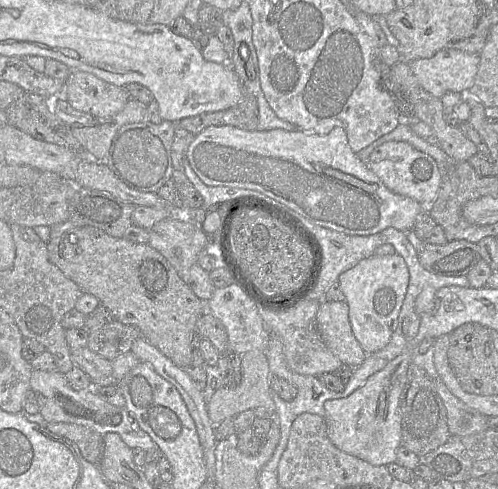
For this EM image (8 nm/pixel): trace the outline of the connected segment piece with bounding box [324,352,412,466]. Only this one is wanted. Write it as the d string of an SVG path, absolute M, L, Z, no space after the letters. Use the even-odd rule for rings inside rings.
M404 352L371 375L348 397L325 401L327 435L338 449L374 466L396 462L397 449L401 445L400 397L411 363L412 352Z

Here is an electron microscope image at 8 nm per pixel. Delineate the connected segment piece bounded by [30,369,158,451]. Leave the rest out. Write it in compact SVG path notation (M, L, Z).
M32 370L30 388L37 395L39 413L48 423L71 423L88 427L95 432L104 435L106 433L117 433L122 440L131 448L142 450L157 449L157 444L143 431L133 419L125 407L117 407L105 401L95 389L75 390L64 374L54 371Z

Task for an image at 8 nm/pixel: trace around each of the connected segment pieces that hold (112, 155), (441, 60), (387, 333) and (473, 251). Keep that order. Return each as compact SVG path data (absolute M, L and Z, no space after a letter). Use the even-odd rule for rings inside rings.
M149 121L123 125L115 134L106 157L101 161L114 175L129 188L147 193L157 193L158 189L172 177L172 144L176 123L162 121L154 124Z
M443 49L433 57L408 63L422 88L441 98L448 93L467 94L478 70L480 56L456 49Z
M397 253L385 256L373 254L339 275L337 282L341 286L349 308L352 332L366 354L383 349L390 341L398 325L409 278L407 264Z
M453 240L442 245L424 243L418 257L430 272L447 276L466 276L482 259L477 243L467 240Z

